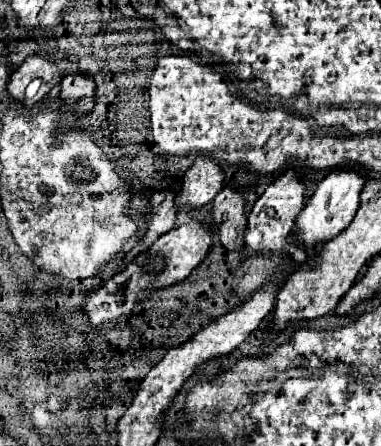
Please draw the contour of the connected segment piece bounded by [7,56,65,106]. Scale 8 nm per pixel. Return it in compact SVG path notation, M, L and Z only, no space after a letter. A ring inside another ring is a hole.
M29 56L11 76L9 84L7 84L7 94L11 98L15 98L17 102L21 102L23 106L33 106L37 104L55 84L61 82L65 74L49 60L43 56ZM43 78L43 84L39 88L39 92L35 96L27 96L27 86L37 80Z

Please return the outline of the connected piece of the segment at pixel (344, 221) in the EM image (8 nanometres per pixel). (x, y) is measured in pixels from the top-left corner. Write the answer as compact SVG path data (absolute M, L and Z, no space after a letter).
M333 170L333 172L329 172L323 178L323 182L319 184L315 196L305 204L303 212L295 220L297 240L305 246L311 246L315 242L331 240L337 234L341 234L349 226L349 222L353 220L353 216L359 208L363 186L365 186L365 178L355 170Z

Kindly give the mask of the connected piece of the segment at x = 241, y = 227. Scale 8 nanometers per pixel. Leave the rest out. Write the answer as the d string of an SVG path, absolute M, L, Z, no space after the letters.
M225 186L213 200L213 222L219 230L219 240L225 250L239 250L243 246L243 232L247 232L245 196L231 186Z

